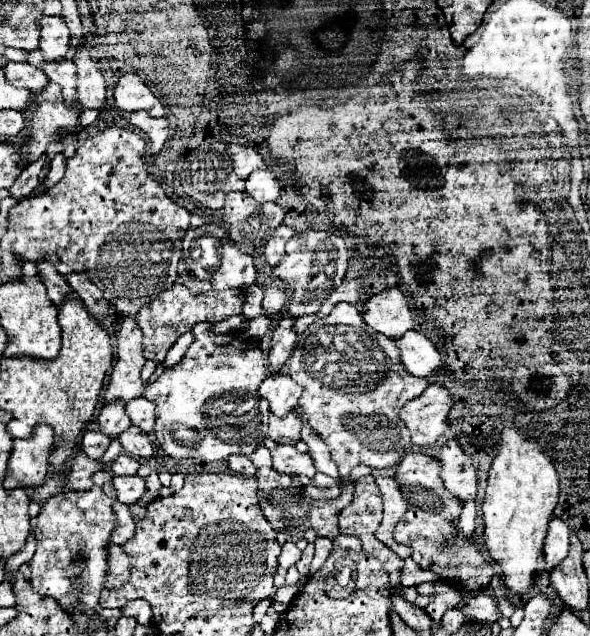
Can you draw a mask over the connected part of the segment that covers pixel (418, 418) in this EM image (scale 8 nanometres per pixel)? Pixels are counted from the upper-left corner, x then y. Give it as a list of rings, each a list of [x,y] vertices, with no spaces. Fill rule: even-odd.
[[[430,384],[420,396],[408,400],[400,410],[400,420],[410,430],[416,446],[432,446],[448,428],[446,418],[452,410],[452,398],[440,384]]]

